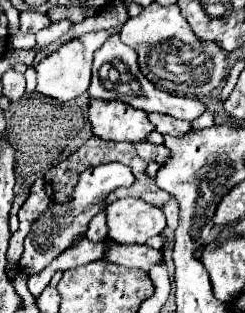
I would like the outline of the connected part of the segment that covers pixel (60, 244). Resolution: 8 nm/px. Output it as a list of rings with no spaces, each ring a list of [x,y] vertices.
[[[105,163],[97,167],[89,167],[81,173],[81,179],[77,181],[77,187],[73,187],[73,195],[69,203],[53,203],[49,211],[43,211],[37,223],[33,223],[29,235],[25,237],[23,243],[23,253],[21,253],[21,263],[19,269],[27,275],[43,271],[59,253],[65,249],[73,247],[79,239],[85,237],[85,231],[89,227],[89,221],[103,209],[103,203],[111,191],[117,187],[129,187],[135,183],[135,175],[129,171],[129,167],[121,163]]]

